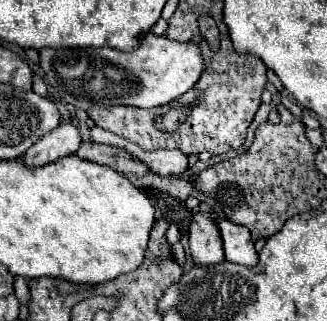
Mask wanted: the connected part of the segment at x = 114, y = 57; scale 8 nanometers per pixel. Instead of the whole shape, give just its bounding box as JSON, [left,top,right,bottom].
[41,32,205,110]

